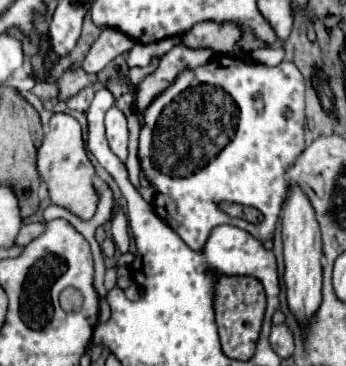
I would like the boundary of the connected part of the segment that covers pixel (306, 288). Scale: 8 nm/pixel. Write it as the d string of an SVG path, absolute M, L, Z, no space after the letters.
M299 186L289 188L289 196L283 202L283 252L285 252L285 288L289 308L297 318L307 320L321 304L321 232L315 218L315 210L307 194Z

